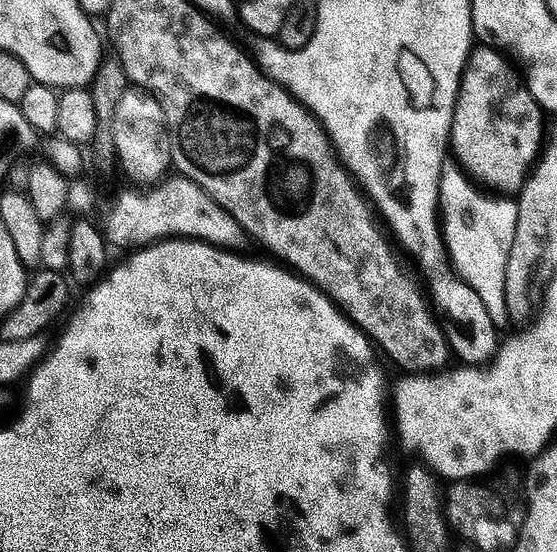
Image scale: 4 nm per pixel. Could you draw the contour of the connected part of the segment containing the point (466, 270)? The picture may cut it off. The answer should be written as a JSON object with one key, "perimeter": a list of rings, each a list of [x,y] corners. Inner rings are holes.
{"perimeter":[[[448,164],[440,172],[439,212],[444,245],[448,248],[448,257],[456,273],[464,283],[474,288],[474,292],[478,292],[478,297],[490,312],[490,319],[494,325],[497,328],[504,328],[504,325],[509,325],[510,322],[506,308],[506,268],[510,260],[510,248],[514,244],[514,232],[518,228],[516,202],[504,196],[489,196],[459,166]]]}

